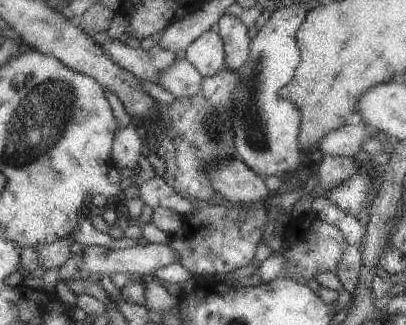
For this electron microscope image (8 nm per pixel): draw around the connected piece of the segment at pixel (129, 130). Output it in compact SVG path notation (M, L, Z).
M134 122L122 126L116 134L113 145L113 160L116 161L116 168L121 170L124 167L132 168L140 165L142 159L142 137L143 128Z

